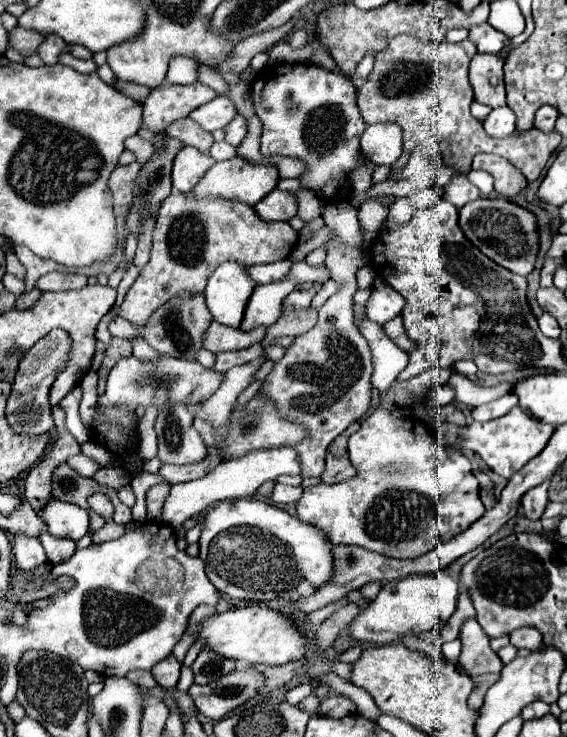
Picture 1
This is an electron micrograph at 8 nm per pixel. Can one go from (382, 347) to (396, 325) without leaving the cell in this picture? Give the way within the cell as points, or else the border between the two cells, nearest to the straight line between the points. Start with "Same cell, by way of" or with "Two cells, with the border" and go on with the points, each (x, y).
Two cells, with the border (383, 326), (383, 331), (385, 332), (385, 335), (388, 336), (390, 340), (393, 340), (402, 350), (405, 350), (409, 353)

